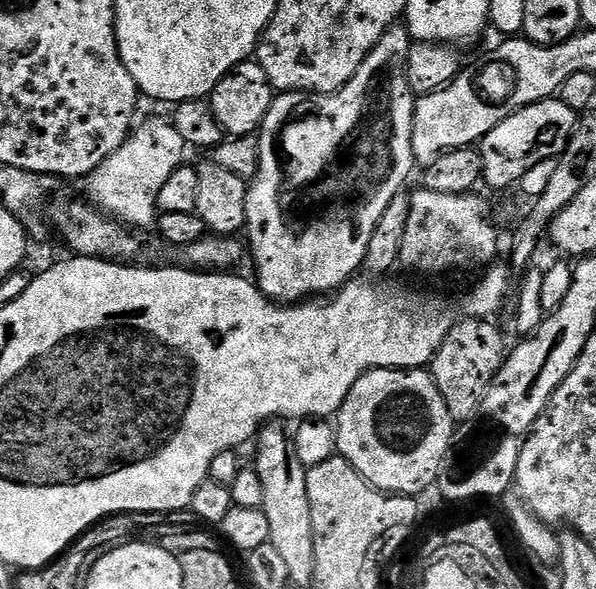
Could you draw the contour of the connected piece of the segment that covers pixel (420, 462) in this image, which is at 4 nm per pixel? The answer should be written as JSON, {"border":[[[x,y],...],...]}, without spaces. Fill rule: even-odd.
{"border":[[[393,368],[391,370],[368,370],[354,384],[354,388],[350,388],[346,400],[340,405],[340,409],[334,418],[334,429],[336,431],[336,449],[339,457],[346,459],[371,486],[383,490],[386,494],[420,496],[420,493],[422,493],[431,482],[433,485],[433,483],[439,479],[441,469],[444,465],[444,459],[449,457],[450,451],[454,446],[454,423],[450,412],[446,408],[446,400],[442,400],[442,392],[438,392],[431,373],[424,368],[413,368],[411,370],[401,370],[399,368]]]}

